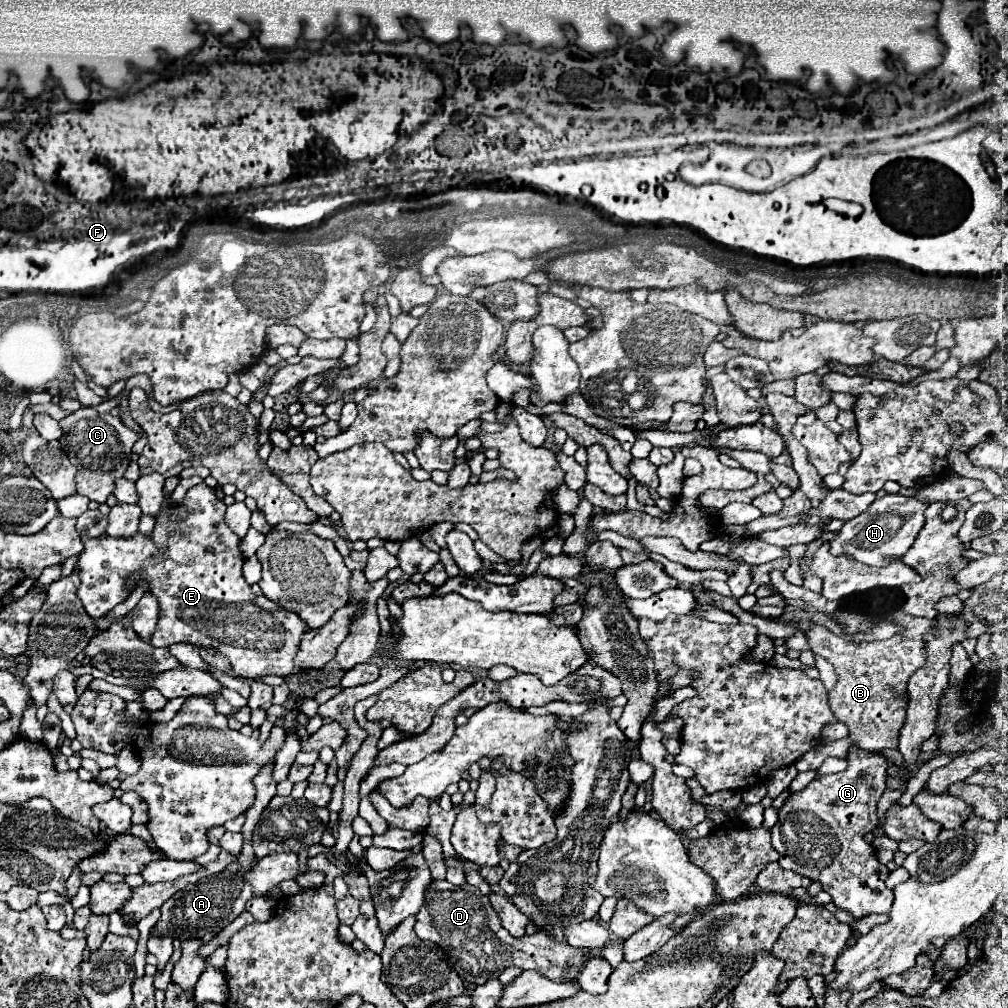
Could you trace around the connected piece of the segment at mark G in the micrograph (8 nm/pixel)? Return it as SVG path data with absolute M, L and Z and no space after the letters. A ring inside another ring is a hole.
M852 747L848 753L848 769L836 775L820 775L802 791L792 793L780 807L778 823L772 827L772 845L780 853L780 867L818 881L824 891L830 891L832 903L838 909L850 913L854 919L862 919L872 913L888 913L894 903L894 893L884 883L890 871L876 859L876 849L864 841L864 835L880 823L876 815L876 803L886 789L886 769L888 761L884 757L864 751L858 753L858 749Z

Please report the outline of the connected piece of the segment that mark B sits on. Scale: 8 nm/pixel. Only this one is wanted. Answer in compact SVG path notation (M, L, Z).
M894 611L892 615L886 615L886 619L892 619L904 627L902 633L894 635L888 641L854 645L818 625L806 633L812 651L832 663L838 673L838 683L828 693L828 705L836 719L848 725L852 743L864 751L898 747L898 731L904 725L908 703L906 699L896 697L896 693L906 693L906 683L910 675L926 663L924 635L934 629L934 621L912 617L904 611Z

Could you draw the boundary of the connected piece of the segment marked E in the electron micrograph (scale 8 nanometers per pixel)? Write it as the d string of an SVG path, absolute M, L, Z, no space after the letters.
M200 483L188 489L180 505L172 505L170 493L164 493L164 501L154 517L156 525L150 537L142 533L136 533L134 537L110 537L110 535L100 535L94 539L82 537L84 551L78 555L80 567L78 599L82 601L86 613L92 619L104 617L118 603L128 599L132 589L126 587L126 581L130 575L138 575L138 569L142 569L140 579L148 583L148 591L158 599L160 605L158 623L154 633L150 635L150 645L170 647L174 643L192 643L196 647L214 647L216 651L224 653L230 659L236 675L244 679L256 679L262 675L286 677L298 673L294 657L298 653L300 639L308 627L304 621L300 621L296 613L284 611L272 601L262 603L264 597L260 599L252 593L250 585L242 575L244 555L238 547L240 539L224 523L224 513L226 505L214 495L214 489L210 489L206 483Z

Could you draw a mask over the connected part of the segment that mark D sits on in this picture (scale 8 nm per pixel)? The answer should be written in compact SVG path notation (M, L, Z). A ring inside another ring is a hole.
M432 879L430 889L426 889L424 907L416 915L414 931L420 939L442 945L454 961L454 969L472 985L482 985L486 979L498 977L506 967L520 967L524 971L538 969L552 981L574 981L592 957L586 949L574 949L568 943L556 941L546 929L538 929L534 935L524 935L522 939L510 937L510 933L500 925L500 917L492 909L488 897L468 883L456 887L448 881ZM432 903L434 909L426 909L426 905Z

